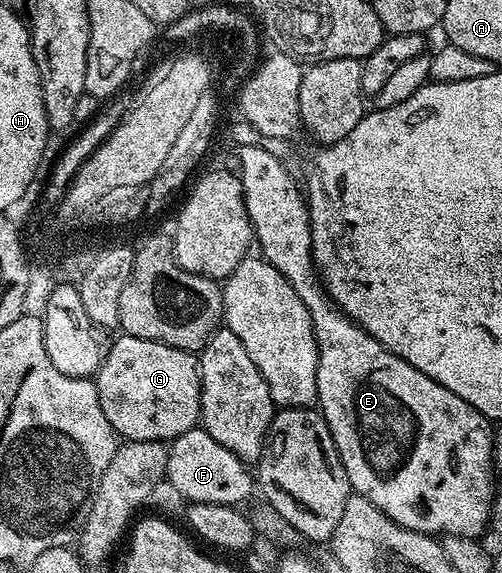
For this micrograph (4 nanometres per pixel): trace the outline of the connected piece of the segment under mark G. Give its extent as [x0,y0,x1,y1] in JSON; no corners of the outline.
[93,334,200,442]

